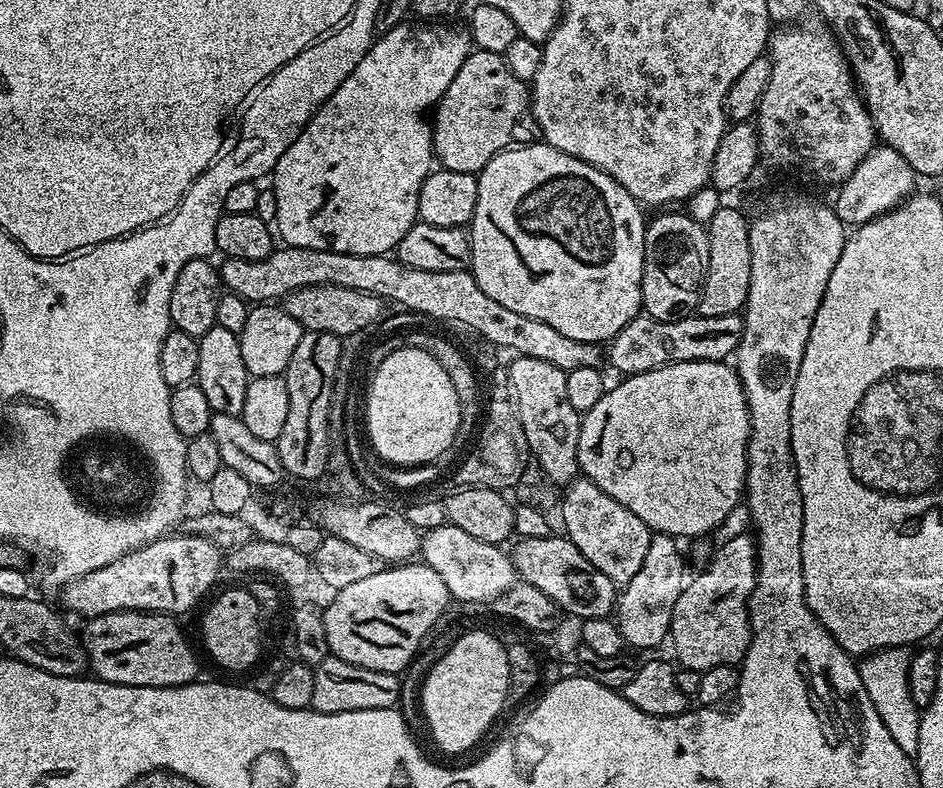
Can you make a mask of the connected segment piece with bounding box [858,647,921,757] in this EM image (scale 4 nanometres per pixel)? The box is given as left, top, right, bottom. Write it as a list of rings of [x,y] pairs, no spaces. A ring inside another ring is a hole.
[[[907,647],[881,648],[871,656],[859,661],[862,686],[866,686],[866,694],[870,694],[870,702],[874,702],[874,710],[878,710],[878,718],[882,718],[882,726],[894,738],[894,742],[902,749],[902,754],[915,757],[918,750],[918,726],[921,709],[916,707],[914,698],[910,698],[910,662],[913,653]]]

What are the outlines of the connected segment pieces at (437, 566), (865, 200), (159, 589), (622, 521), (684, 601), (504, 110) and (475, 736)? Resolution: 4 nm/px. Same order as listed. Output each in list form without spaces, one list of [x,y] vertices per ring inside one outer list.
[[[447,522],[437,528],[429,528],[421,535],[418,556],[442,578],[451,599],[461,600],[464,604],[487,605],[510,590],[518,580],[512,557],[501,545],[482,542]]]
[[[877,146],[872,149],[870,155],[863,160],[850,174],[850,178],[839,185],[834,201],[834,207],[838,218],[846,226],[859,226],[870,222],[875,216],[881,216],[891,212],[913,195],[912,188],[918,183],[918,177],[914,169],[908,165],[906,158],[898,154],[898,150],[887,146]]]
[[[165,534],[160,539],[142,546],[137,552],[128,552],[122,558],[94,570],[90,574],[80,576],[59,589],[60,600],[72,612],[83,618],[101,616],[111,612],[158,612],[161,614],[177,614],[188,612],[212,587],[222,572],[222,552],[213,540],[201,536],[187,534]]]
[[[577,478],[563,492],[558,504],[558,513],[564,519],[563,535],[574,542],[578,550],[582,550],[582,558],[586,558],[594,570],[602,570],[602,574],[606,574],[606,578],[613,580],[617,586],[628,584],[645,561],[653,536],[652,529],[642,522],[642,518],[638,518],[638,514],[626,510],[622,502],[614,502],[606,490],[594,486],[594,482]]]
[[[751,535],[748,536],[732,536],[724,545],[721,546],[717,552],[700,568],[701,572],[694,575],[684,585],[684,589],[678,596],[678,600],[674,603],[674,610],[672,616],[672,625],[670,631],[670,643],[672,648],[676,651],[676,656],[680,659],[678,662],[680,668],[689,668],[695,672],[702,673],[710,670],[714,666],[722,666],[723,664],[731,664],[733,666],[739,665],[743,661],[744,655],[748,653],[748,646],[752,642],[752,621],[748,611],[748,595],[754,590],[756,585],[756,542]]]
[[[469,52],[454,82],[436,103],[432,126],[432,150],[439,167],[479,174],[505,148],[533,143],[538,129],[532,113],[527,83],[510,74],[508,63],[498,52]]]
[[[461,631],[453,646],[425,677],[420,689],[419,706],[422,709],[426,728],[432,731],[436,744],[444,752],[468,752],[484,736],[484,731],[496,720],[496,715],[506,708],[508,698],[508,649],[496,636],[488,632]]]

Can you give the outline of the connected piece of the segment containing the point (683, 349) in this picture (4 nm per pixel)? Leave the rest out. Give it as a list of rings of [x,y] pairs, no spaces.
[[[641,314],[635,316],[617,336],[612,337],[606,348],[606,360],[625,377],[637,376],[650,370],[658,370],[667,364],[691,360],[727,361],[740,345],[744,333],[744,318],[740,314],[683,316],[674,322],[662,322]]]

